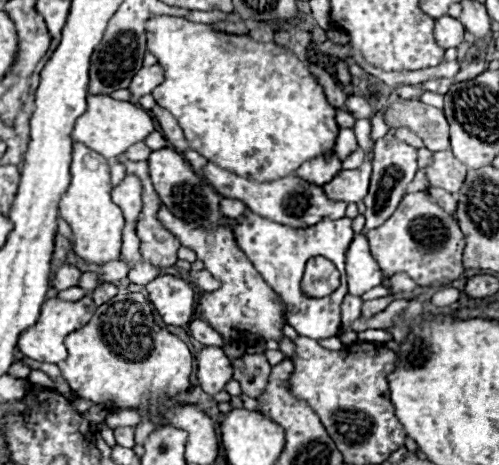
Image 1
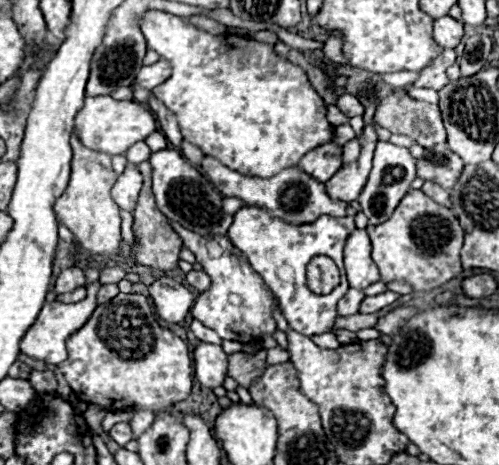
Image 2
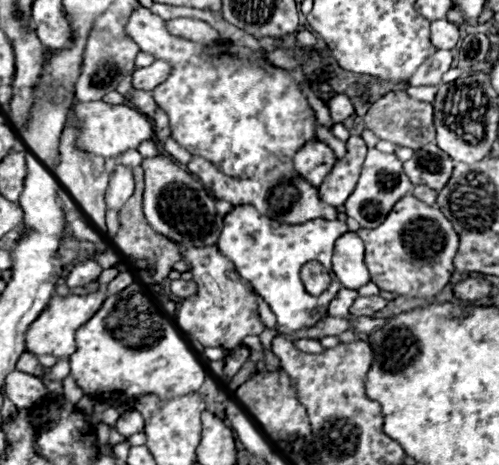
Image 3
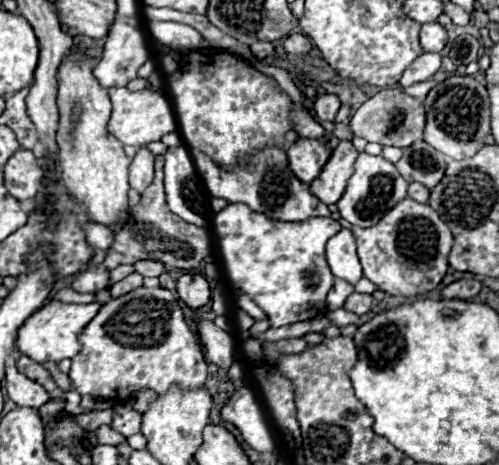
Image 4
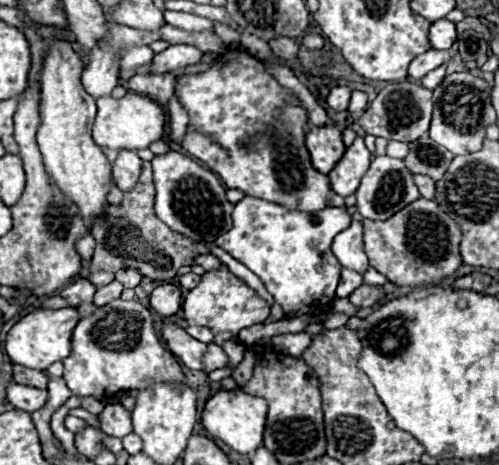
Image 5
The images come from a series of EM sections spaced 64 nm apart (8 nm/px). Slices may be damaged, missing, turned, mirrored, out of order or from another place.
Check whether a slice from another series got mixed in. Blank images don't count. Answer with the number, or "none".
none

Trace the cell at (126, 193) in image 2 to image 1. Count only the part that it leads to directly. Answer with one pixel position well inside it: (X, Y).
(127, 195)

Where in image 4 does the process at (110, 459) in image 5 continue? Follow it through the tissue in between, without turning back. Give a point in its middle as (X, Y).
(105, 458)

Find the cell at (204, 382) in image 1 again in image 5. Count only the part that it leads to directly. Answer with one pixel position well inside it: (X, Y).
(179, 342)

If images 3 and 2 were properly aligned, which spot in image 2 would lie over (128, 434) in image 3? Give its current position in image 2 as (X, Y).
(120, 440)

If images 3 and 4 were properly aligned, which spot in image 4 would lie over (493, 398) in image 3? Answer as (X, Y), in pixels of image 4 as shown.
(489, 398)

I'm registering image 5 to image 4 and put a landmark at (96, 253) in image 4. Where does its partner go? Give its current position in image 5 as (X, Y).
(79, 260)

